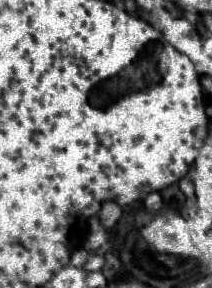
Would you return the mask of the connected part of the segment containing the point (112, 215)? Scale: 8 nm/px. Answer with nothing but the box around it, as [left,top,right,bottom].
[99,202,122,230]

